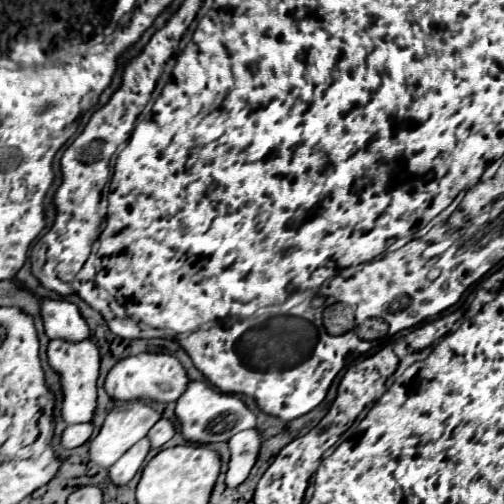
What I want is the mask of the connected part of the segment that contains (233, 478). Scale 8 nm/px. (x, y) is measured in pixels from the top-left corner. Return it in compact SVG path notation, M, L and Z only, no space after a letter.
M257 429L237 433L229 439L231 461L227 469L227 487L239 487L247 479L251 467L257 461L259 447L261 447L261 437Z

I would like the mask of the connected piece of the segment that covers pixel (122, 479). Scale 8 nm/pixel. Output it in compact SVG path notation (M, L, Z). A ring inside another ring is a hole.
M143 437L141 441L137 441L113 467L109 467L111 481L115 485L127 485L135 477L137 469L141 467L141 463L145 461L149 449L151 449L151 445L149 445L147 437Z

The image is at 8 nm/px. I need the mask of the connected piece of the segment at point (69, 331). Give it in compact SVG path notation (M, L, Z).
M43 299L41 317L49 339L61 341L85 341L89 339L89 327L79 309L69 301Z

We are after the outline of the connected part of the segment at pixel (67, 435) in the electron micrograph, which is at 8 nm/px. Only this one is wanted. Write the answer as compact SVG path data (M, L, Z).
M79 423L79 425L69 425L63 435L61 435L61 445L63 447L79 447L87 443L93 435L93 425L91 423Z

